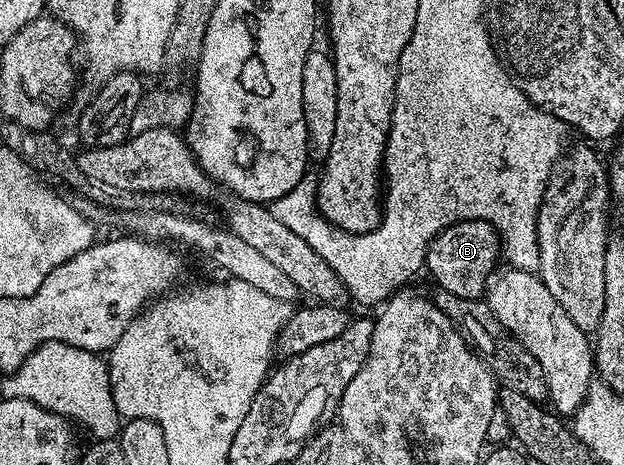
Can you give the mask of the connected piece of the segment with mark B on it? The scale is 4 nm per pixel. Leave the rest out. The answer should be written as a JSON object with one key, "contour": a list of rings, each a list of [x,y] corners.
{"contour":[[[465,220],[445,227],[427,245],[425,270],[426,273],[431,273],[431,278],[436,282],[439,290],[448,290],[450,294],[458,298],[479,300],[484,297],[487,280],[496,273],[497,267],[500,265],[498,262],[501,262],[501,239],[498,230],[494,230],[485,220]]]}

